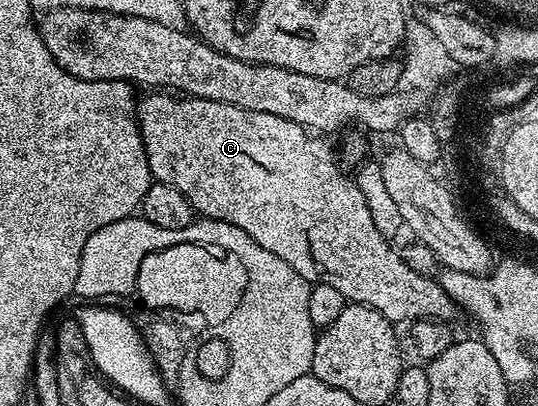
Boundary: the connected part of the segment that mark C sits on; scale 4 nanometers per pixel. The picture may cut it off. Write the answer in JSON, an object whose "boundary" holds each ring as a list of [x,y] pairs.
{"boundary":[[[169,91],[150,93],[153,94],[146,101],[142,100],[139,105],[141,138],[147,155],[150,178],[159,183],[167,183],[167,187],[175,187],[175,191],[183,191],[183,195],[191,203],[194,214],[210,221],[222,221],[231,223],[231,227],[239,227],[239,231],[247,234],[251,239],[255,239],[255,243],[259,243],[259,247],[267,247],[267,251],[271,251],[271,255],[279,255],[279,259],[283,259],[283,263],[295,267],[295,271],[299,271],[299,275],[303,275],[305,281],[335,287],[335,291],[339,291],[339,295],[343,295],[346,302],[371,307],[375,311],[379,311],[379,315],[383,315],[388,321],[394,323],[428,320],[452,322],[455,306],[447,291],[441,286],[440,280],[427,275],[419,275],[419,271],[411,271],[411,267],[407,267],[407,263],[403,263],[400,252],[389,246],[391,245],[390,238],[384,237],[376,230],[375,221],[371,219],[371,211],[368,210],[362,191],[357,186],[356,180],[344,173],[344,171],[346,172],[344,168],[337,169],[338,162],[335,160],[334,150],[332,153],[328,143],[325,142],[328,140],[314,135],[299,123],[291,123],[291,119],[279,119],[279,115],[267,115],[263,111],[247,111],[227,103],[215,103],[211,99],[199,99],[184,95],[176,97]]]}

